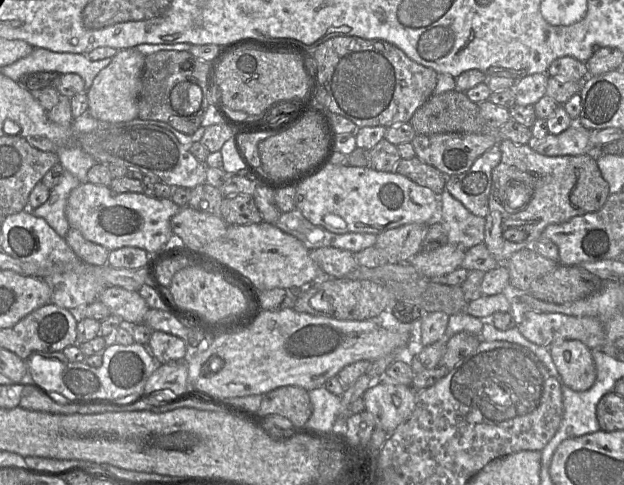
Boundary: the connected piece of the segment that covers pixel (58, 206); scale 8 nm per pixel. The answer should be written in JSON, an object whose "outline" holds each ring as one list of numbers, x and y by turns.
{"outline":[[64,169,61,181,50,190,48,200,40,207,30,210,35,217,44,219,47,224,62,238,65,238,70,226,66,218,67,199,80,181]]}

